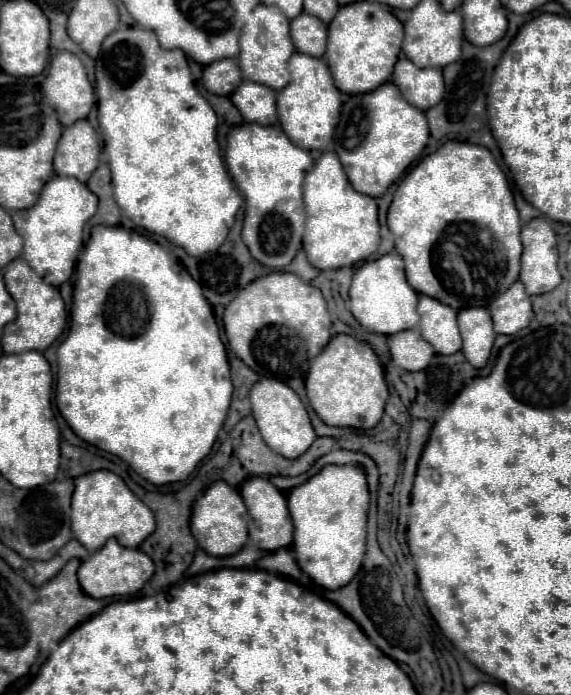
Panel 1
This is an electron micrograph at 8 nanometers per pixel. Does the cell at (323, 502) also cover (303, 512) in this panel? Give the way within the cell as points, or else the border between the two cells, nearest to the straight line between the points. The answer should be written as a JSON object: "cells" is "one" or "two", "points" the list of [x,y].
{"cells":"one","points":[[304,510]]}

